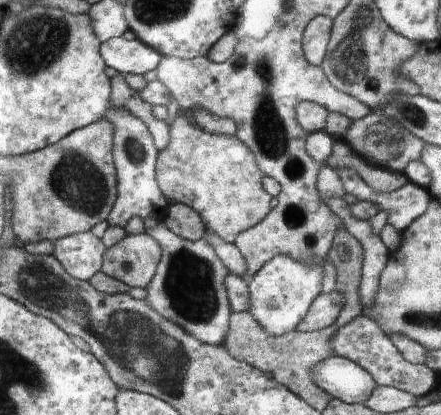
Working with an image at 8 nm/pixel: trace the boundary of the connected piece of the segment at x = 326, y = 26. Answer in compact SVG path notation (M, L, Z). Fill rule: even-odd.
M315 16L306 25L302 46L305 59L314 66L321 66L328 52L329 38L332 36L333 20L330 17Z

